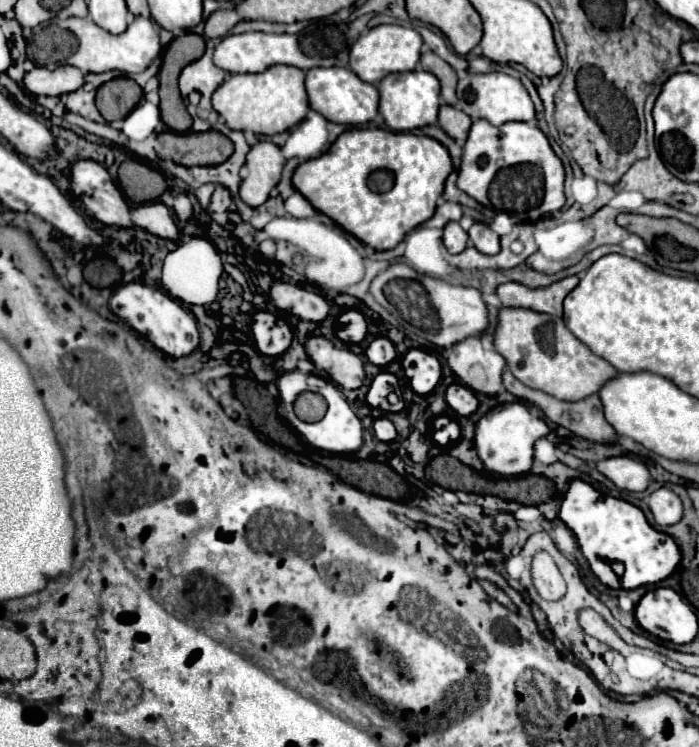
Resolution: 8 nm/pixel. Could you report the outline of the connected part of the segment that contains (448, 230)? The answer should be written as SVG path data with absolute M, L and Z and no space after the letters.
M447 223L443 229L443 243L449 253L461 253L467 247L467 233L459 223Z

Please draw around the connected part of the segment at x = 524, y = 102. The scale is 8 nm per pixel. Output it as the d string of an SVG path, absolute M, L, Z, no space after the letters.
M493 71L487 75L465 75L459 79L457 85L457 97L461 111L465 111L471 119L485 119L491 125L503 125L507 121L533 121L535 119L535 107L533 101L523 87L523 83L511 75Z

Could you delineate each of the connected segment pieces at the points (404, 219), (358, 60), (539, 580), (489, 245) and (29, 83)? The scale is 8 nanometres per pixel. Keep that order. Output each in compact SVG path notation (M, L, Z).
M353 129L341 133L327 153L299 165L293 187L347 233L375 251L387 251L397 247L411 229L433 217L451 171L449 151L433 137Z
M379 25L369 29L353 43L349 65L365 83L377 85L389 73L415 71L421 59L421 47L423 47L423 37L415 29L403 25Z
M537 551L533 555L531 577L533 577L533 583L543 599L555 601L565 595L565 583L559 573L559 567L555 565L553 557L547 551Z
M473 223L469 229L469 239L475 249L479 249L485 255L497 255L501 251L501 241L499 235L493 233L487 225L483 223Z
M61 65L53 71L45 67L35 67L25 75L23 83L25 83L25 89L33 95L59 97L71 91L77 91L83 85L83 73L71 65Z

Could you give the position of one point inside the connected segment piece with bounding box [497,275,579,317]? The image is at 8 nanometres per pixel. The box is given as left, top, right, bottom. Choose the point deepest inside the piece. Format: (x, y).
(549, 300)

